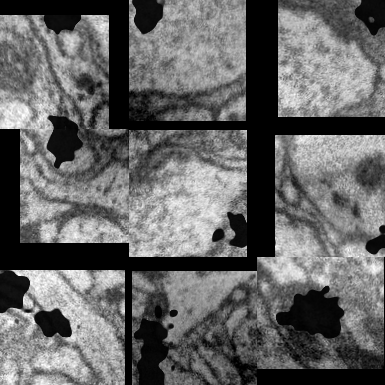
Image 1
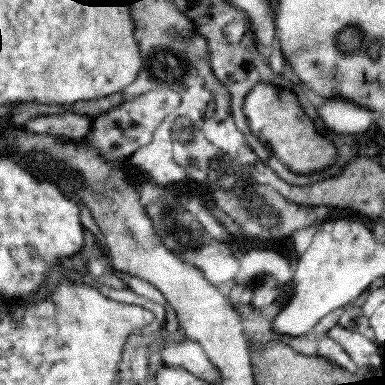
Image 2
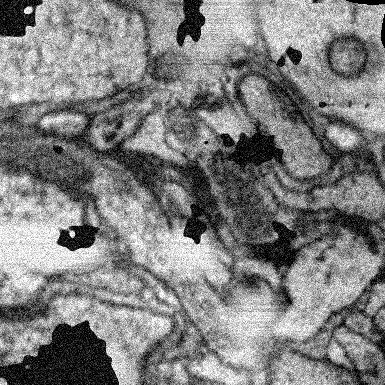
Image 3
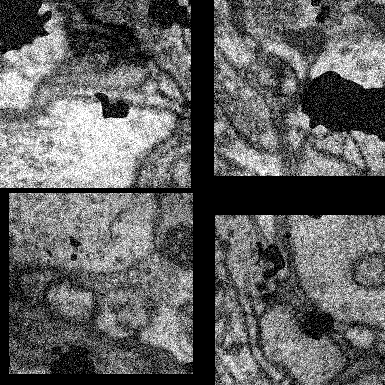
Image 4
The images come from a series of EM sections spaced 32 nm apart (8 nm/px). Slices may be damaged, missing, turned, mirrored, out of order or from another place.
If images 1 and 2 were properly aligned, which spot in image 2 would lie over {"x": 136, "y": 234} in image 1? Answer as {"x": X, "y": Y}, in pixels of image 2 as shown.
{"x": 34, "y": 361}

